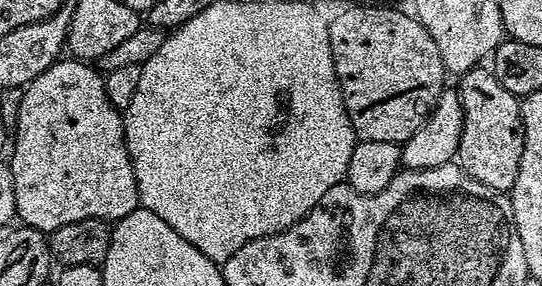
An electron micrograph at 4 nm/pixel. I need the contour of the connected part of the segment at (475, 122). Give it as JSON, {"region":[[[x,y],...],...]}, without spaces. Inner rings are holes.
{"region":[[[483,65],[459,75],[458,82],[458,93],[464,113],[458,165],[467,174],[474,176],[474,180],[486,184],[486,188],[501,192],[511,191],[514,180],[518,180],[518,164],[522,164],[524,147],[521,99],[508,92],[492,70]]]}

